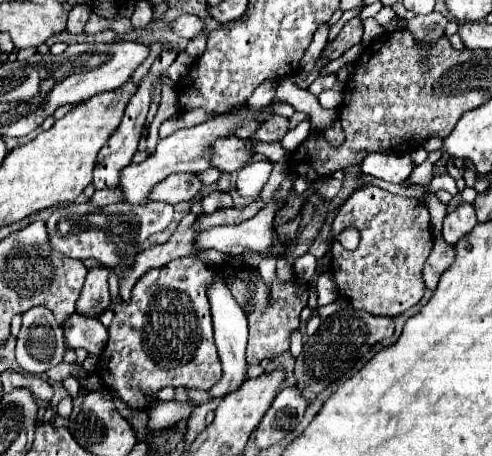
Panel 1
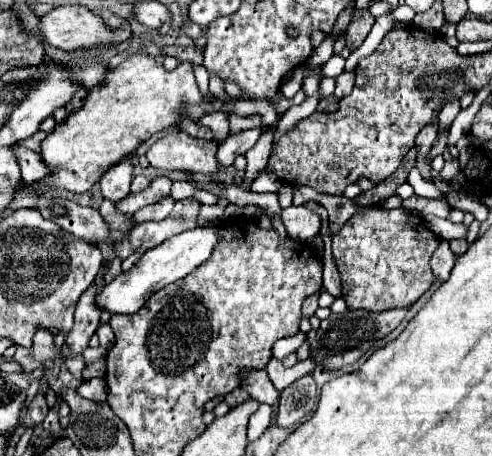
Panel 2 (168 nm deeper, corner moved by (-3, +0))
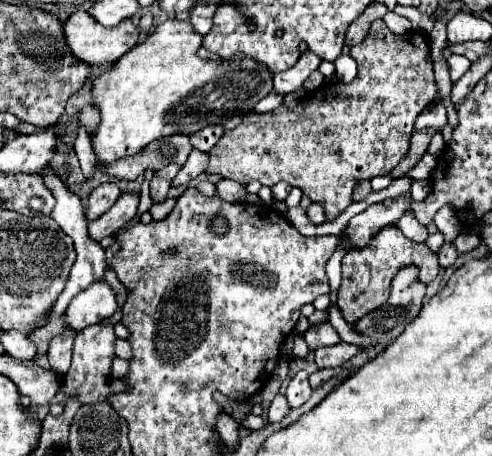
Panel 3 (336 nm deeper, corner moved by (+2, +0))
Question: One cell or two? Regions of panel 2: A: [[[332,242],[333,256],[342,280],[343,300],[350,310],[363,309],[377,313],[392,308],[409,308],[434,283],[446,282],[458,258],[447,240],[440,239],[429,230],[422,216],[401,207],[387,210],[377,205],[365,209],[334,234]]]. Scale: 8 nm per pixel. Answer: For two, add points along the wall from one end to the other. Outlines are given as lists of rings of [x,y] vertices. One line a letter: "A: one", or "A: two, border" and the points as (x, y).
A: two, border (440, 239), (429, 261), (430, 268), (437, 282)

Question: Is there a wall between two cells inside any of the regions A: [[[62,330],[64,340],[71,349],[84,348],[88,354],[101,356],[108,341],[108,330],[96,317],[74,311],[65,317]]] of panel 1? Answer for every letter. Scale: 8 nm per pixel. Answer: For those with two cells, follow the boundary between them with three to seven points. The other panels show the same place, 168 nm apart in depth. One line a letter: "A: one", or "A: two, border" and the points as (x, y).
A: one

